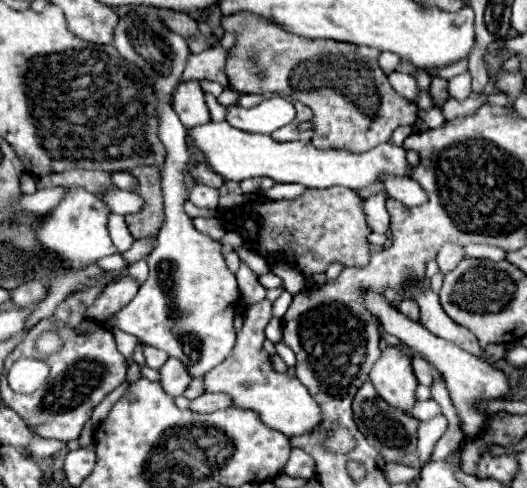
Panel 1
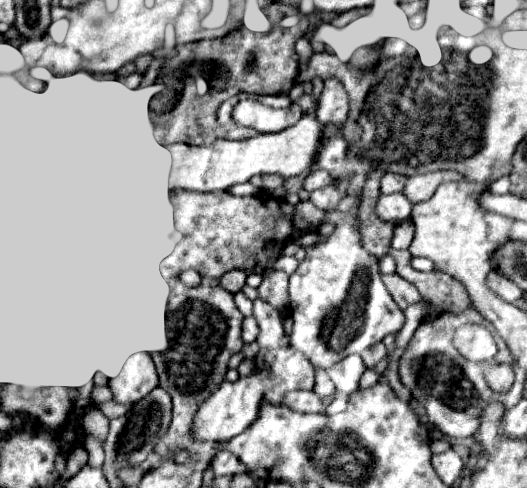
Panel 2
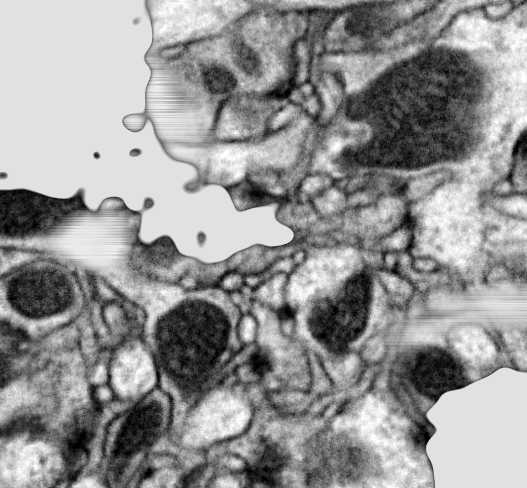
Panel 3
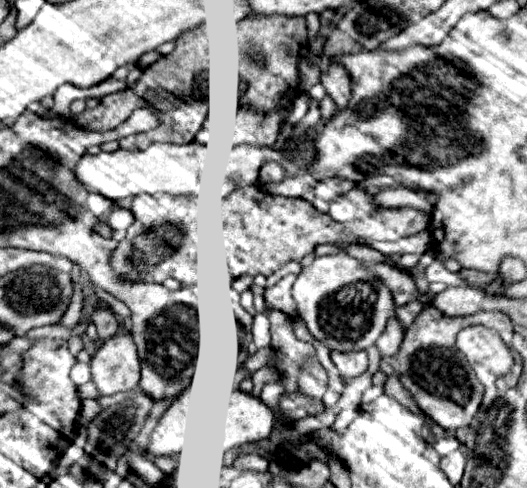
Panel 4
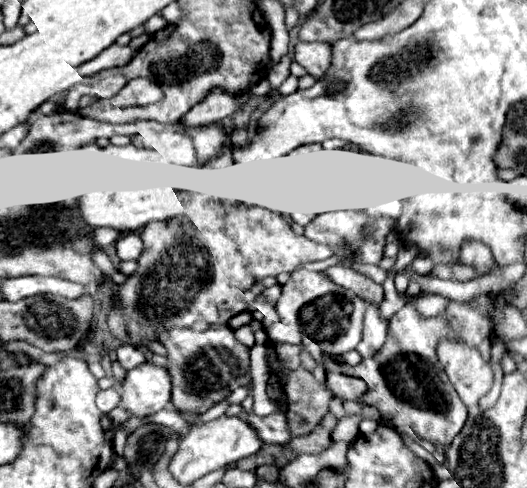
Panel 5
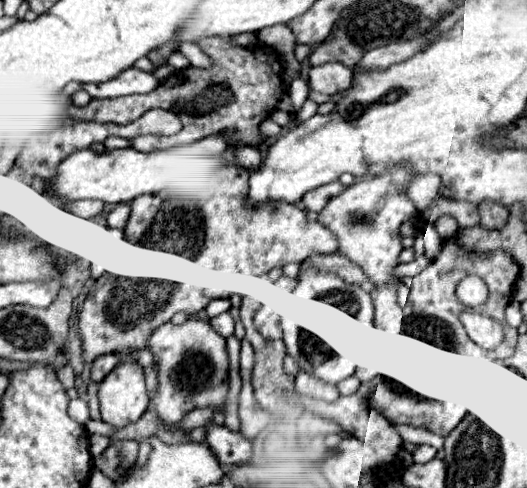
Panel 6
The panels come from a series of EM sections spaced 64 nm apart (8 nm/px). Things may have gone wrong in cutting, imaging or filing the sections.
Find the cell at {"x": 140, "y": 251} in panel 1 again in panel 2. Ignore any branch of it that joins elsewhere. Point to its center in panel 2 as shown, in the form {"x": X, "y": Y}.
{"x": 438, "y": 287}

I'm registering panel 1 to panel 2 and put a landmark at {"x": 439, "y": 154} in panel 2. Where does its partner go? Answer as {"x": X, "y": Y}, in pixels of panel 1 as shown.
{"x": 87, "y": 154}

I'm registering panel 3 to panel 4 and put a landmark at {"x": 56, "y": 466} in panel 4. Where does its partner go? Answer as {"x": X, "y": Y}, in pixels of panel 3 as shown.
{"x": 77, "y": 468}

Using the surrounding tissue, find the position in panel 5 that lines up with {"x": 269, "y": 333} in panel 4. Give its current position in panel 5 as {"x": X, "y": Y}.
{"x": 267, "y": 362}

